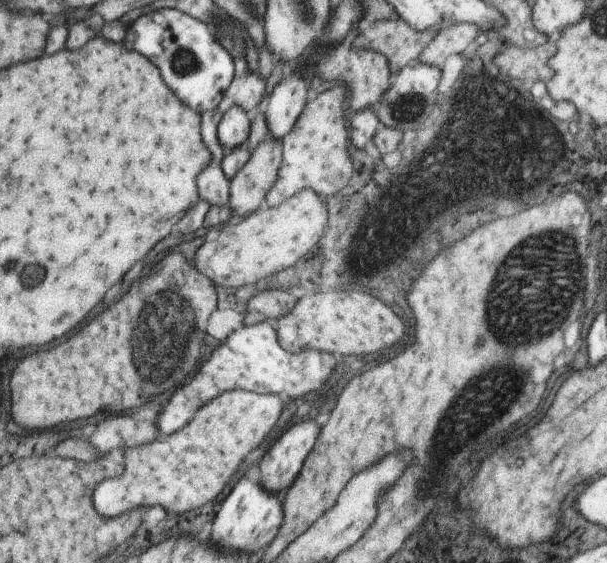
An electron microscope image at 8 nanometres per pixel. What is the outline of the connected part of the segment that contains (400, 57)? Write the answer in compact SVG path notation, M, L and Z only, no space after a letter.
M392 16L385 20L372 20L367 22L353 41L352 46L361 50L371 50L383 54L388 59L390 72L397 74L400 69L414 62L420 56L420 53L431 43L431 40L438 35L441 28L433 26L428 30L419 32L410 25L407 25L397 16Z

